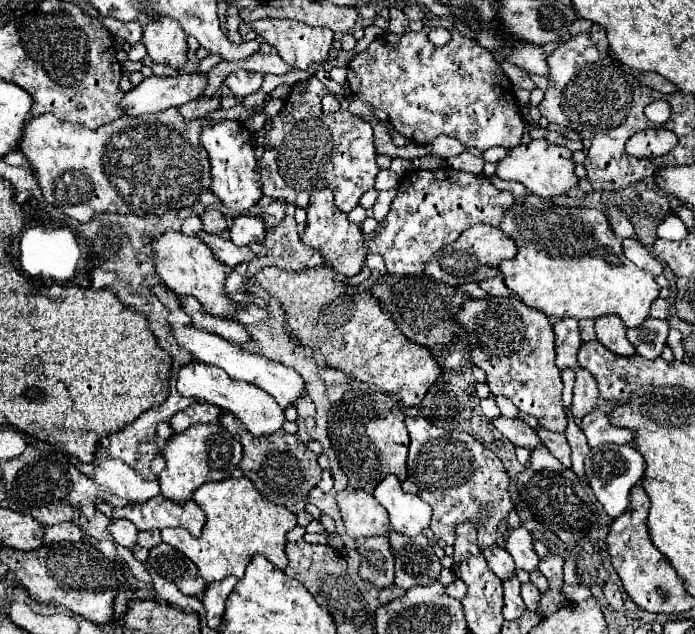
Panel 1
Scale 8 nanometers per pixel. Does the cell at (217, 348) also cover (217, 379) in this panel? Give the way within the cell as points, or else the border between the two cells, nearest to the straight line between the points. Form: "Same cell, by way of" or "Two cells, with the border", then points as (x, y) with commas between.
Two cells, with the border (195, 360), (222, 368), (228, 372), (232, 379), (239, 379), (257, 385), (261, 390), (274, 397), (275, 402), (278, 402), (282, 409), (285, 409)

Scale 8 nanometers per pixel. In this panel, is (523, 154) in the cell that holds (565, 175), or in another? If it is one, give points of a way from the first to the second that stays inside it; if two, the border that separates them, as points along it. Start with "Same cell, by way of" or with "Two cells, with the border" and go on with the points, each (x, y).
Same cell, by way of (543, 162)

